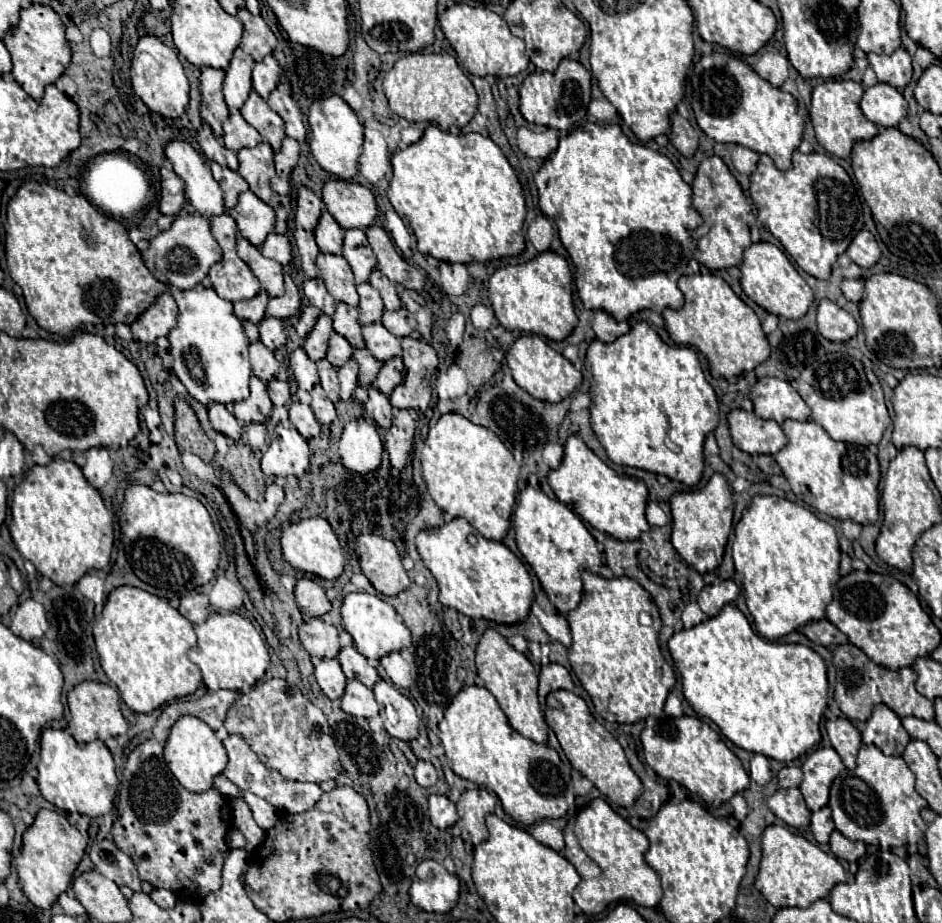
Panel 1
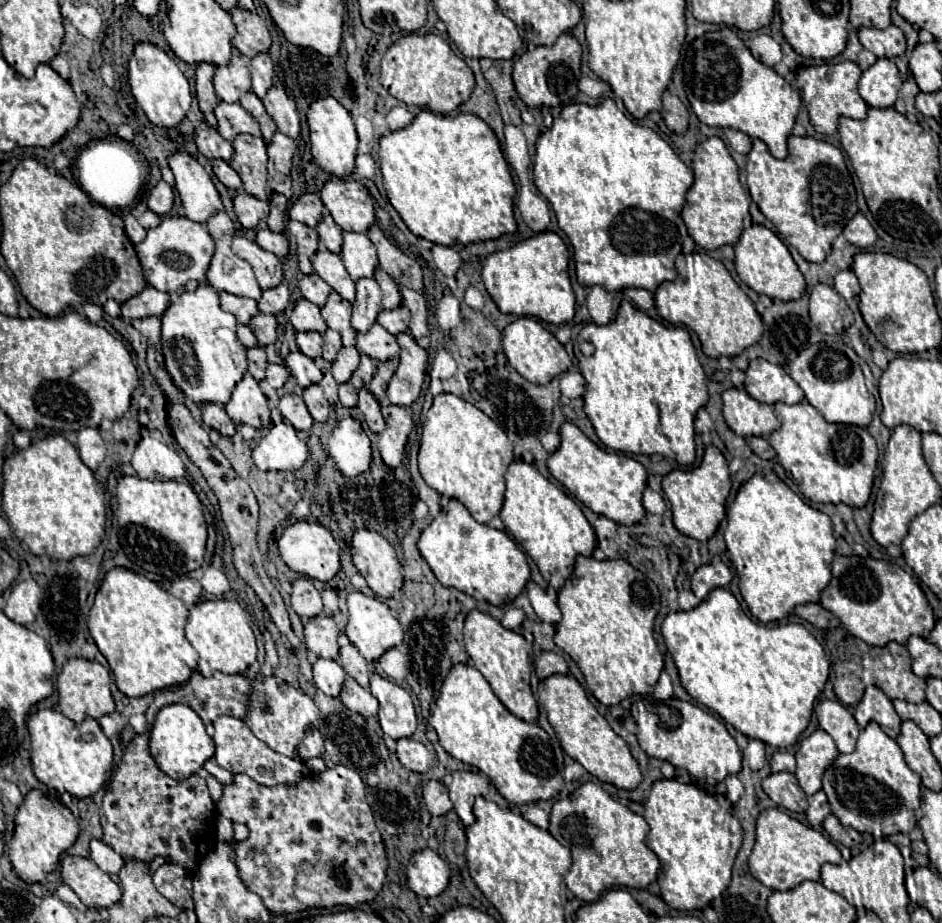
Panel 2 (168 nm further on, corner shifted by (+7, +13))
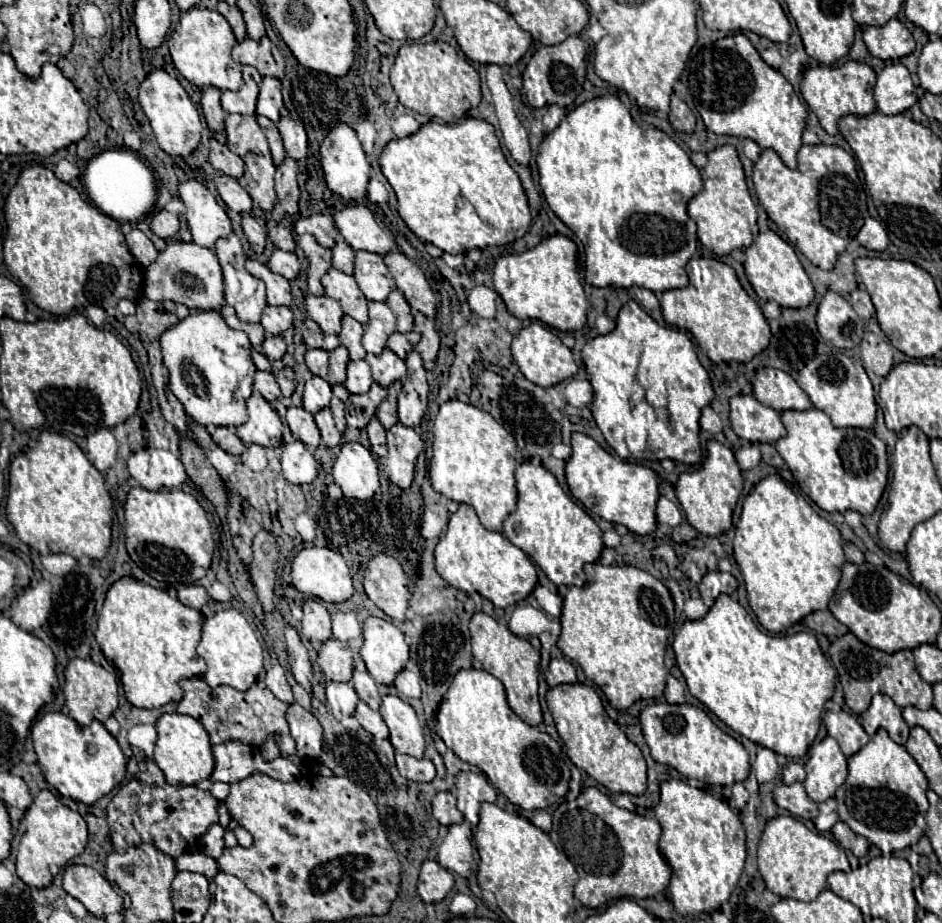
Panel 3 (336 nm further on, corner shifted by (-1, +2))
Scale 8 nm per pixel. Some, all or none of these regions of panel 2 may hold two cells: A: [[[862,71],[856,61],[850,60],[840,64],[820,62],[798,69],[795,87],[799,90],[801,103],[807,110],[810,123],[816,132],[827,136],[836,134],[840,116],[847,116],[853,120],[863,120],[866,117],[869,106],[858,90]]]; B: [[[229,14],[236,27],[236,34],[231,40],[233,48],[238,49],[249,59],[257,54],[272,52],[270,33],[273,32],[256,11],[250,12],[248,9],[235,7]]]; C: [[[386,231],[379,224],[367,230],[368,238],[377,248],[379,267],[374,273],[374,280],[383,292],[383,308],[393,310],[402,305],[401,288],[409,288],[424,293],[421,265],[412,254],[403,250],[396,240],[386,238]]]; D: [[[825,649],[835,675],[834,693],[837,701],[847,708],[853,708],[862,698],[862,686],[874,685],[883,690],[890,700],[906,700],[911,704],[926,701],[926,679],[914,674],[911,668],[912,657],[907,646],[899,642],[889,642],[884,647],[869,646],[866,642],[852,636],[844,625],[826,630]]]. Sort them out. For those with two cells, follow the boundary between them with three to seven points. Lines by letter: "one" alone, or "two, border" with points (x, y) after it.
A: one
B: one
C: two, border (379, 267), (392, 278), (399, 289)
D: one

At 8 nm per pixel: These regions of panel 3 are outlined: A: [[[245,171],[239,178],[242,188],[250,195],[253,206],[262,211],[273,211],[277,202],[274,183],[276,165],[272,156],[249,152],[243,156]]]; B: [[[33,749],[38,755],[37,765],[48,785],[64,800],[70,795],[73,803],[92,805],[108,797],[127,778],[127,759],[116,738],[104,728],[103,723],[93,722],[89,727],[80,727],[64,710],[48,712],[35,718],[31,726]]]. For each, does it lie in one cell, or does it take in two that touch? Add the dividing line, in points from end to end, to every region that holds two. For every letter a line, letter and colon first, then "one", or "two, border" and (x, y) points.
A: one
B: one

